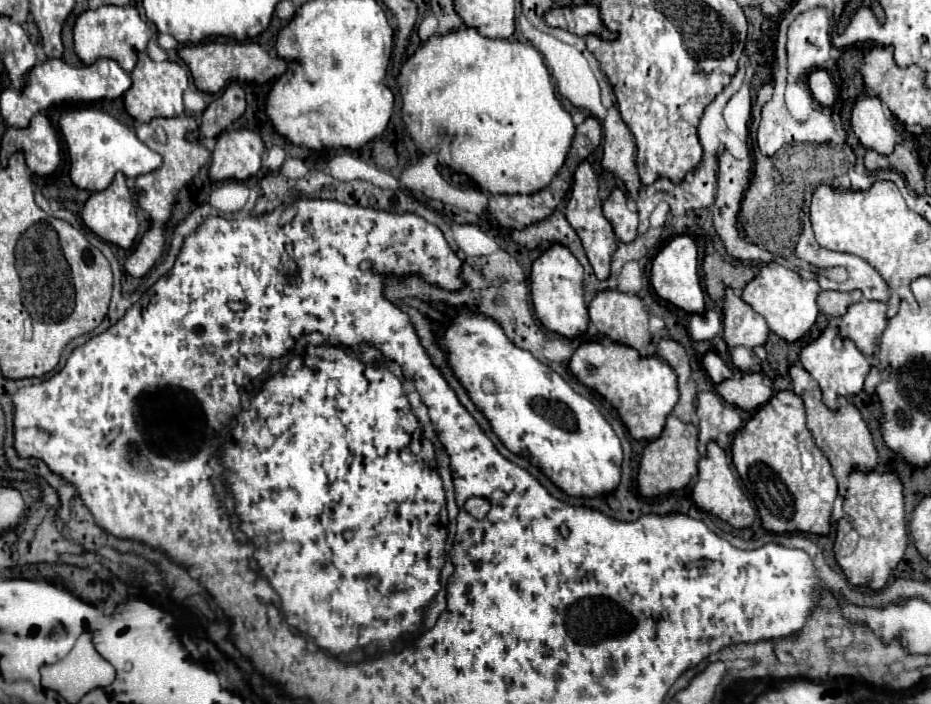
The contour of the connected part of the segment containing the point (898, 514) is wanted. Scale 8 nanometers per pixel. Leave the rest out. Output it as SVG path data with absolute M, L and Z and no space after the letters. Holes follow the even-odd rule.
M852 470L848 488L846 488L846 498L844 498L844 510L854 518L854 522L850 524L842 520L838 526L836 562L846 574L850 584L854 586L868 584L870 588L880 590L888 582L888 576L892 574L892 570L902 560L908 545L906 514L904 514L904 486L898 474L892 470L888 472ZM852 528L856 528L856 532L860 534L858 546L850 556L840 556L838 542Z

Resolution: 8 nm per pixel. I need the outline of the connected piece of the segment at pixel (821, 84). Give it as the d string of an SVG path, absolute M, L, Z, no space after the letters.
M816 70L808 78L808 86L813 98L824 107L831 107L831 100L835 100L836 86L825 70Z

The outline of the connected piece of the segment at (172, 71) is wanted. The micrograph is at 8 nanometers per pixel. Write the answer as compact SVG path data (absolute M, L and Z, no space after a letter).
M140 52L138 64L132 70L132 86L130 90L126 90L124 104L126 104L128 114L136 118L138 122L150 122L156 116L172 118L172 116L182 114L184 110L182 94L186 88L188 88L188 74L178 62L170 62L170 60L154 62L148 58L146 52Z

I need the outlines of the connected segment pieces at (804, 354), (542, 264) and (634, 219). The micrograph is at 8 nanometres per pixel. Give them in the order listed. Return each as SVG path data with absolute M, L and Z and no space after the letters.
M826 326L816 340L812 340L806 348L802 348L800 362L810 372L810 376L820 384L822 402L830 410L838 408L838 404L836 404L838 396L854 396L854 394L858 394L862 390L864 378L870 372L870 364L868 364L866 356L854 346L852 340L840 338L840 332L838 332L836 326Z
M552 244L544 254L540 254L532 262L530 274L530 294L534 302L536 316L540 318L542 326L550 332L562 334L566 338L576 338L588 328L588 310L584 304L584 284L582 284L582 266L574 258L574 254L562 246Z
M614 190L610 198L604 202L604 216L614 226L616 239L622 243L630 243L638 236L638 214L630 206L626 194L622 190Z

